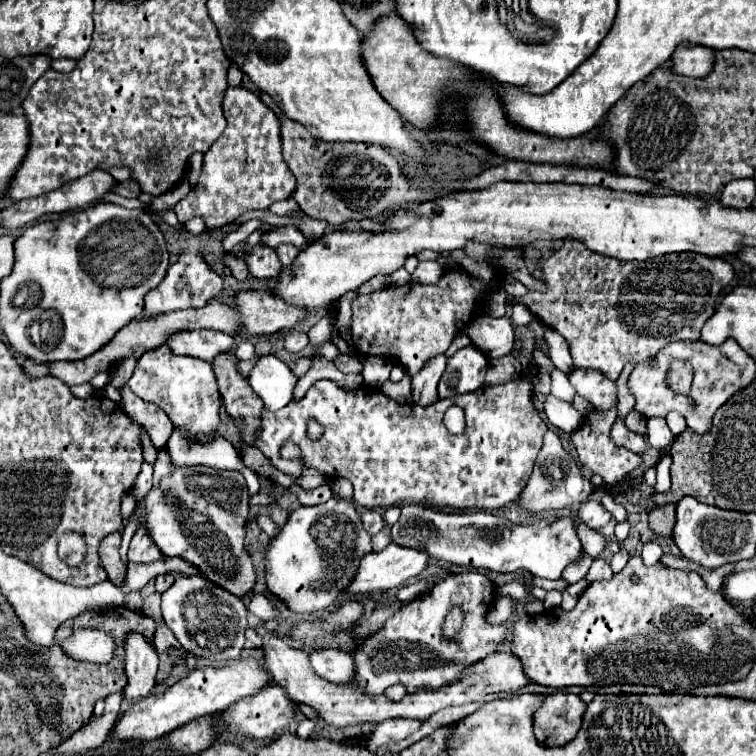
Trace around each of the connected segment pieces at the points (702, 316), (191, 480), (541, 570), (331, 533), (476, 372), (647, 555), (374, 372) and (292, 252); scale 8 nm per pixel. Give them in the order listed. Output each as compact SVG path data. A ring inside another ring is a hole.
M564 238L562 240L562 246L544 262L542 280L548 284L548 292L546 294L540 294L540 292L532 292L530 290L526 296L520 296L520 298L510 296L510 304L524 304L546 326L558 330L566 338L566 342L570 346L570 354L572 354L572 360L574 360L574 368L592 368L592 370L604 372L610 378L618 378L626 362L632 362L632 360L634 362L644 362L644 360L656 356L666 344L676 342L676 340L698 340L702 324L714 314L716 300L718 300L720 292L732 282L732 278L734 278L734 268L724 258L710 258L710 256L704 256L704 254L690 254L688 252L688 254L660 256L660 258L652 258L652 260L646 260L646 262L626 262L626 260L616 260L616 258L608 258L608 256L596 254L596 252L588 250L580 240L568 240L568 238Z
M162 448L154 462L154 486L136 504L128 522L146 528L164 556L180 556L198 566L210 582L236 596L244 596L256 584L254 566L240 562L246 560L242 554L246 508L248 488L240 472L212 466L176 466L170 460L168 448Z
M418 504L402 506L400 520L392 526L392 542L396 542L398 546L414 548L414 550L426 550L430 554L430 558L458 564L458 566L488 568L494 572L526 570L534 576L550 578L550 580L558 580L560 574L582 556L582 544L576 538L576 530L574 530L574 524L570 518L556 518L556 520L540 518L540 520L524 526L524 524L514 524L514 522L506 520L504 516L484 512L484 510L466 512L466 514L444 514L444 512L436 512L436 510L418 506Z
M332 496L318 506L298 506L282 526L282 532L270 542L266 554L266 584L294 612L310 614L330 606L338 598L348 586L352 572L356 572L356 564L364 552L372 552L370 534L364 530L352 502Z
M474 344L458 350L446 362L446 370L438 382L440 398L454 398L464 392L472 392L484 384L484 372L488 370L488 356Z
M646 542L642 548L642 560L646 566L656 564L662 558L662 548L656 542Z
M366 356L362 360L362 364L364 364L362 376L364 376L366 386L384 384L388 380L388 374L390 374L392 366L394 366L392 360L384 360L384 358L378 358L378 356Z
M280 244L280 246L276 248L276 254L278 254L278 258L280 258L280 262L282 262L284 266L292 264L292 260L296 258L298 252L300 252L300 250L298 250L298 248L292 248L292 244Z

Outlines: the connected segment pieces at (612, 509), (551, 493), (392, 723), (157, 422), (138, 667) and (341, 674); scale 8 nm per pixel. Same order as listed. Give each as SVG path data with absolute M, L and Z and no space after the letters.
M606 494L601 503L604 508L606 508L606 510L608 510L614 518L616 518L616 522L626 520L626 510L624 510L624 506L622 506L618 500L614 500L610 494Z
M546 434L544 446L536 458L530 480L528 480L526 488L520 492L520 496L514 500L514 504L530 514L536 514L542 510L570 508L570 506L578 506L582 500L586 500L586 496L592 494L592 490L594 490L594 486L590 484L588 478L584 478L580 474L576 460L562 448L560 438L556 434Z
M412 718L384 720L372 728L366 748L370 752L376 752L380 746L386 746L386 744L392 744L392 742L398 742L398 740L410 736L418 726L420 726L420 720L412 720Z
M124 386L124 390L122 390L122 410L132 420L146 426L146 430L148 430L148 434L152 438L152 444L156 448L166 446L174 424L172 424L172 420L168 416L164 416L164 412L156 404L144 402L132 390L128 390L128 386Z
M128 632L124 636L124 652L126 652L126 676L128 676L128 686L124 688L124 700L136 702L148 696L156 684L158 654L140 632Z
M314 650L308 658L310 668L328 682L346 682L352 678L352 658L342 650Z

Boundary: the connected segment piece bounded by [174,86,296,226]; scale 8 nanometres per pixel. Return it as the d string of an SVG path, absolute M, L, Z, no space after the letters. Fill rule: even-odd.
M230 86L222 108L228 126L208 152L204 152L198 184L174 206L180 222L202 216L206 226L224 226L244 212L266 210L270 204L290 198L296 188L296 178L282 158L280 118L244 86Z

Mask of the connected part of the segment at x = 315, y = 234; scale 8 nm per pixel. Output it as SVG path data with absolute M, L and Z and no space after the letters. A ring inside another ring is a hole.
M306 218L306 220L300 224L300 232L304 232L304 236L308 238L308 242L312 242L312 240L318 240L318 238L324 234L326 226L328 226L328 224L322 222L322 220Z

